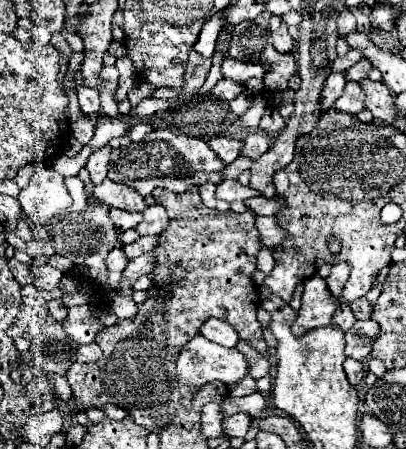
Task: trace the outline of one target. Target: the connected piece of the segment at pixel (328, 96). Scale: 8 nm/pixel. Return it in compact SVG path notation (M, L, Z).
M330 73L322 91L322 111L328 111L334 105L334 101L342 95L344 85L346 85L346 73Z

